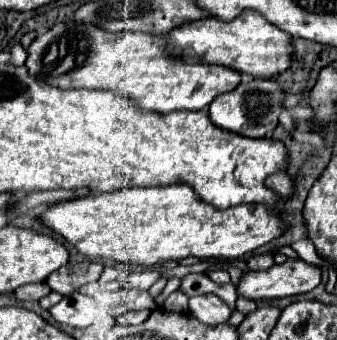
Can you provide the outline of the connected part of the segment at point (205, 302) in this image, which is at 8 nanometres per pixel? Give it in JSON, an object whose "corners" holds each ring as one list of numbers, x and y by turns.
{"corners":[[202,294,202,296,192,296,190,298,190,312,202,322,202,324,224,324,228,322,232,310,224,302,220,302,218,296,214,294]]}

